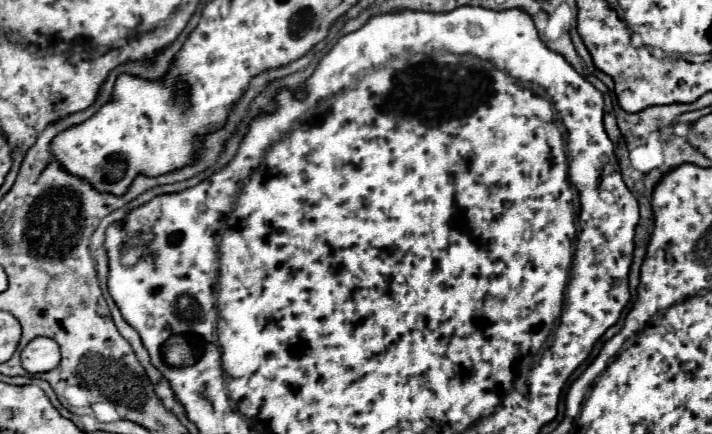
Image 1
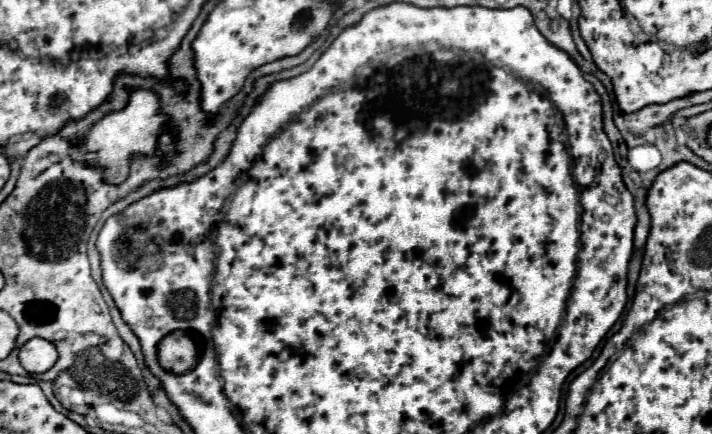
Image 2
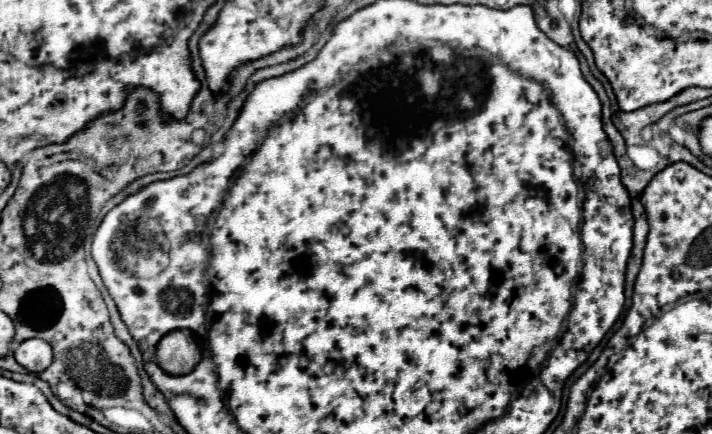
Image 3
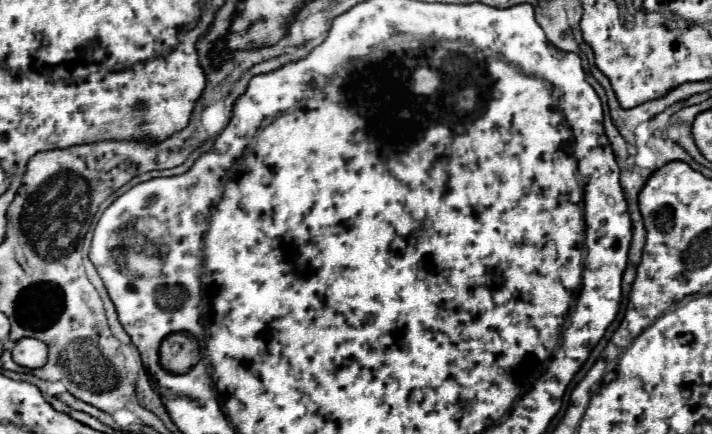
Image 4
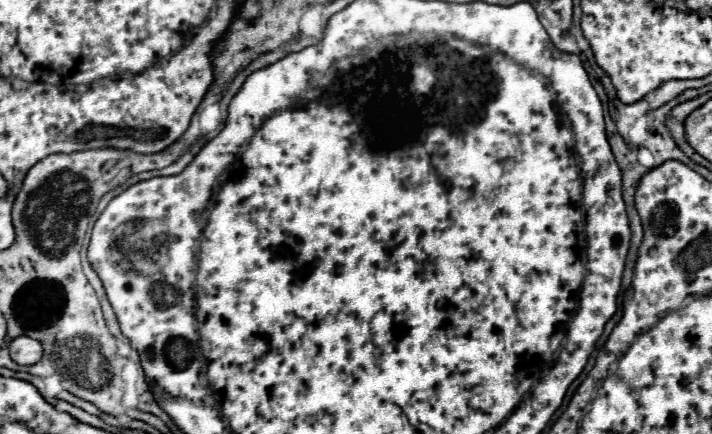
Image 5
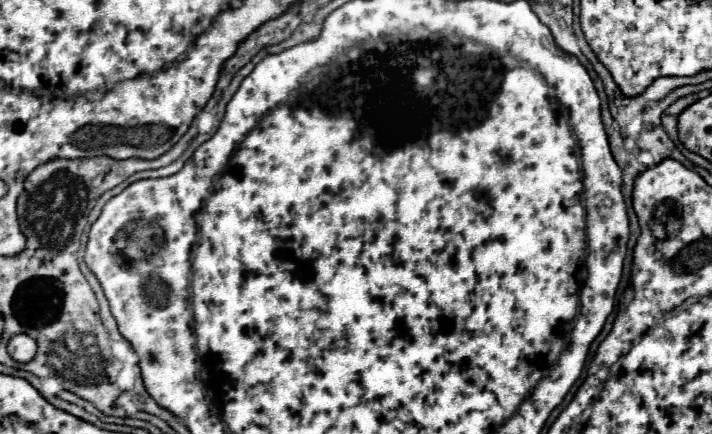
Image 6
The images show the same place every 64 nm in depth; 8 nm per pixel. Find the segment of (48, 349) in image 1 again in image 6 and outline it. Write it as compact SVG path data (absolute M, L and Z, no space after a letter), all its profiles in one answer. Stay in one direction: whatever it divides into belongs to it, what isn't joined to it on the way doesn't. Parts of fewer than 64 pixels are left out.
M16 334L8 342L8 354L18 364L26 364L28 360L34 360L34 356L36 356L36 340L32 340L26 334Z

